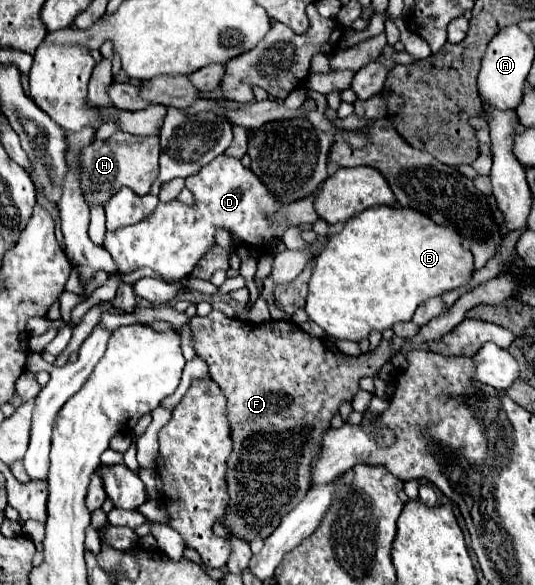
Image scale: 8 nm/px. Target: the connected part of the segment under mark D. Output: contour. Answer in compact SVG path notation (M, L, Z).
M227 155L215 157L197 175L187 177L187 189L195 195L195 207L179 201L159 203L155 213L145 221L105 235L103 247L111 253L121 273L151 267L165 279L183 279L191 275L191 269L199 263L199 257L215 243L213 237L217 227L239 235L241 241L253 247L267 247L271 239L279 239L287 229L285 225L269 225L267 215L275 213L281 203L269 193L269 189L251 169L241 165L239 159Z

